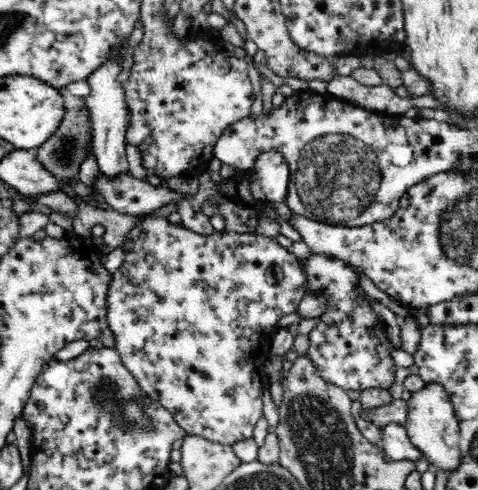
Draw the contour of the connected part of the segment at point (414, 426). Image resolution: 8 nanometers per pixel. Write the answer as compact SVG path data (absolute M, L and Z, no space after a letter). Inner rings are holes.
M425 384L418 392L412 393L408 401L407 419L405 420L405 429L408 433L409 441L419 448L421 455L426 459L431 469L446 470L454 472L462 464L462 455L460 455L460 429L459 420L448 397L448 393L439 385Z

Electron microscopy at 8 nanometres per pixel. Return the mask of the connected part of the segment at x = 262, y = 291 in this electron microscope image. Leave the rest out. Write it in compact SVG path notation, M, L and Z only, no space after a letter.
M151 212L142 214L142 220L130 230L124 244L120 246L125 252L124 264L113 274L108 294L108 316L109 329L114 334L114 349L120 353L120 359L132 375L138 381L144 393L148 394L158 404L162 404L178 421L178 425L186 431L186 435L198 435L214 443L222 445L234 445L236 442L253 438L253 432L258 428L258 419L263 415L262 401L265 375L259 370L263 366L260 362L260 348L270 345L270 339L278 330L278 324L282 316L292 314L305 298L308 281L304 275L304 269L300 265L298 257L291 249L282 247L275 238L262 236L258 233L236 234L235 232L215 231L214 234L200 235L193 230L170 224L167 218L156 216Z

